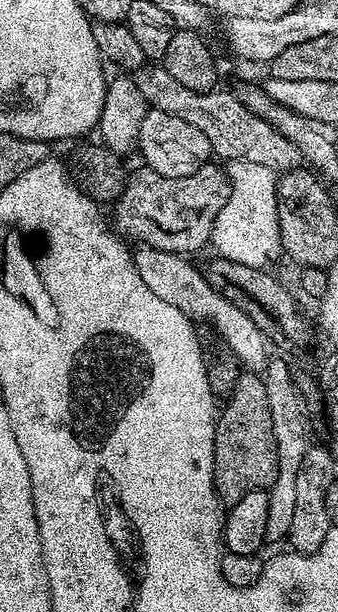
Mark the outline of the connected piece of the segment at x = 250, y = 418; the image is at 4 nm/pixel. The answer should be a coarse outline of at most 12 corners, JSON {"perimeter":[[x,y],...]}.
{"perimeter":[[239,373],[214,428],[214,491],[232,504],[278,471],[266,383]]}

